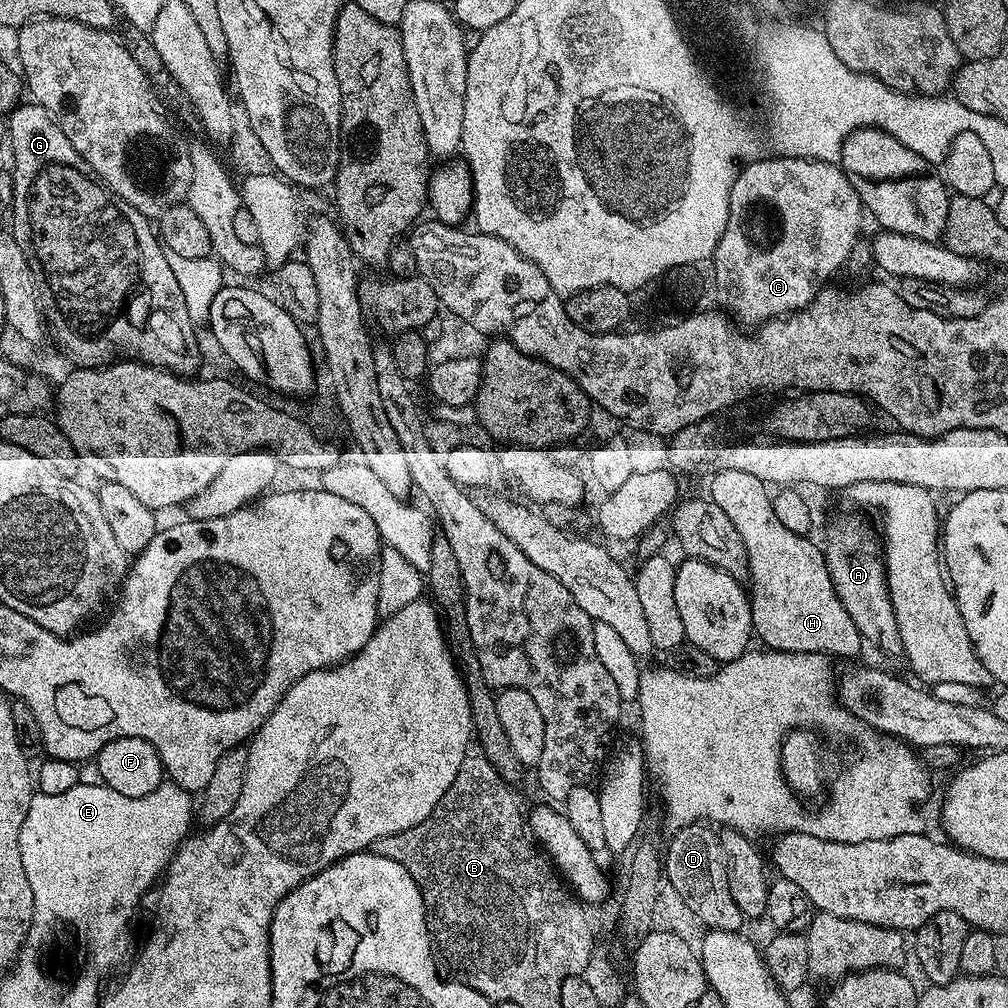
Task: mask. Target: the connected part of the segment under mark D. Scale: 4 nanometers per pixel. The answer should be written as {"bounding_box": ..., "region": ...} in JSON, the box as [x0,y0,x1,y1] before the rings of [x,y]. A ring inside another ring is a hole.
{"bounding_box":[666,822,746,932],"region":[[[697,822],[687,824],[686,827],[679,829],[676,836],[668,844],[668,854],[666,850],[666,880],[678,895],[684,899],[684,904],[701,920],[708,924],[709,929],[719,930],[721,932],[740,932],[743,924],[746,923],[746,917],[738,902],[734,902],[734,894],[730,892],[730,882],[728,881],[728,857],[724,855],[724,847],[720,844],[719,835],[709,827],[707,823]]]}

